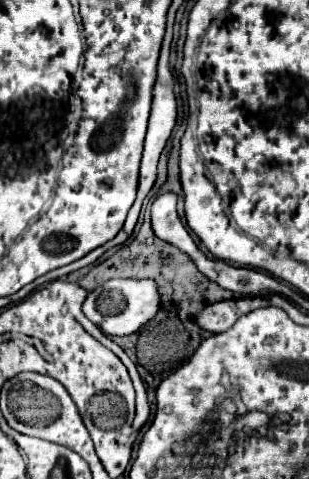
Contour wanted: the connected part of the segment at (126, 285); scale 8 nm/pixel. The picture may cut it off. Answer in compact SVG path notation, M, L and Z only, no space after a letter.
M111 279L87 295L83 313L107 335L131 335L139 331L159 311L159 307L159 293L151 279Z

